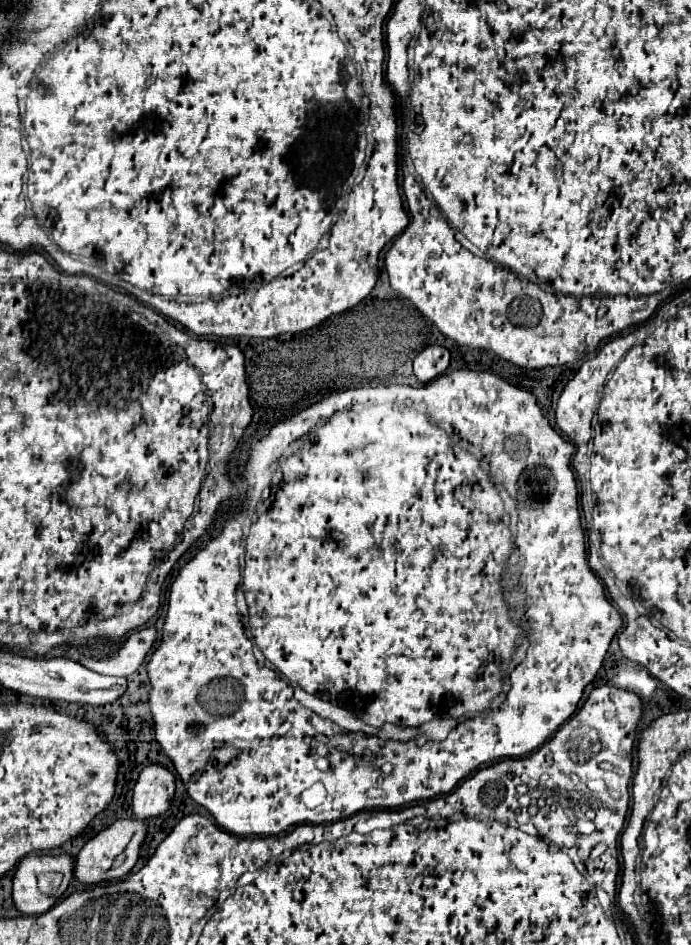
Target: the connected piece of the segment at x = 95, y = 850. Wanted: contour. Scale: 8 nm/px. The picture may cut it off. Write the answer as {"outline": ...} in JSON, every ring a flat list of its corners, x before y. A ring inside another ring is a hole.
{"outline":[[136,817,130,819,116,819,110,827,100,831,96,837,92,837,78,853,76,857,76,869,74,875,84,885,96,885,104,881,122,879,138,861,140,847,148,835,148,823,140,821]]}

